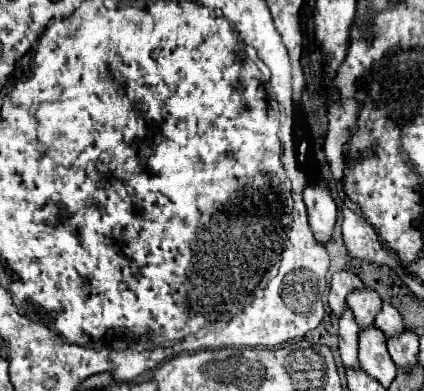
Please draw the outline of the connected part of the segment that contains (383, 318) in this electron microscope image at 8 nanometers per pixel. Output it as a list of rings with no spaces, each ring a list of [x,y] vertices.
[[[384,302],[384,306],[382,306],[382,312],[376,316],[374,326],[376,326],[378,330],[382,330],[386,338],[404,332],[404,324],[402,324],[400,312],[398,312],[394,306],[386,304],[386,302]]]

